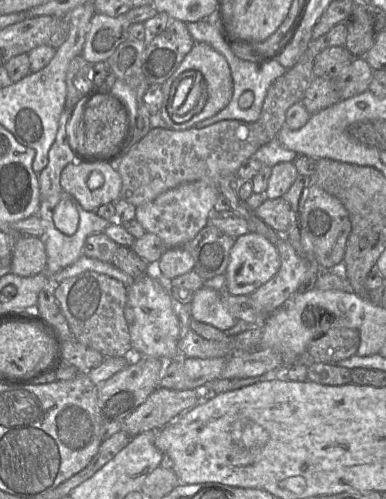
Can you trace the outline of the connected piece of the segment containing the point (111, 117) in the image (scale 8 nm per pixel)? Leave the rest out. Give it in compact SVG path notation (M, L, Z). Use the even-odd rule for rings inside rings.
M95 96L85 111L81 153L87 157L112 155L119 147L125 128L125 115L116 98Z

